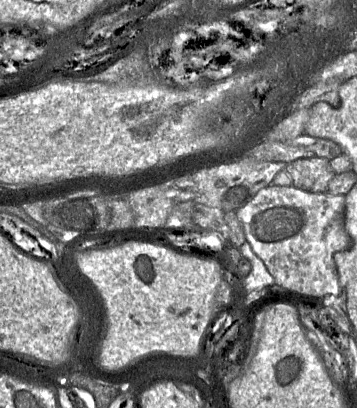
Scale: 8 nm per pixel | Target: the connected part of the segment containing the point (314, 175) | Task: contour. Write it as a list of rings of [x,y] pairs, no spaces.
[[[303,158],[287,164],[285,170],[292,179],[292,186],[311,193],[326,193],[329,182],[336,175],[325,158]]]

